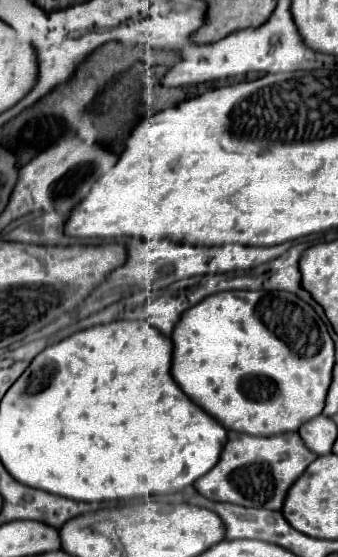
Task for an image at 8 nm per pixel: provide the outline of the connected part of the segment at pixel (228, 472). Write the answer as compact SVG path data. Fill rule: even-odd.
M230 431L220 461L216 463L216 467L208 471L208 475L202 475L194 485L204 497L212 501L226 501L242 507L262 507L280 511L290 485L304 473L304 469L316 457L316 453L304 447L298 433L254 437L248 433Z

